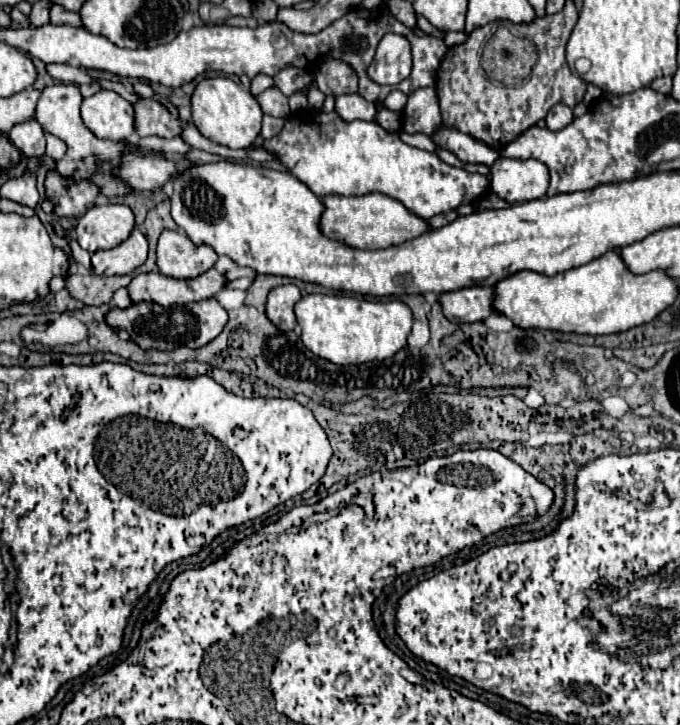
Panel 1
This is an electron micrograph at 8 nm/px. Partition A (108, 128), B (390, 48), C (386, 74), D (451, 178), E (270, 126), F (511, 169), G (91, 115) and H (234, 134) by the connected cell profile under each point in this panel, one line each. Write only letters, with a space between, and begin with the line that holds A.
A G
B C
D
E
F
H

